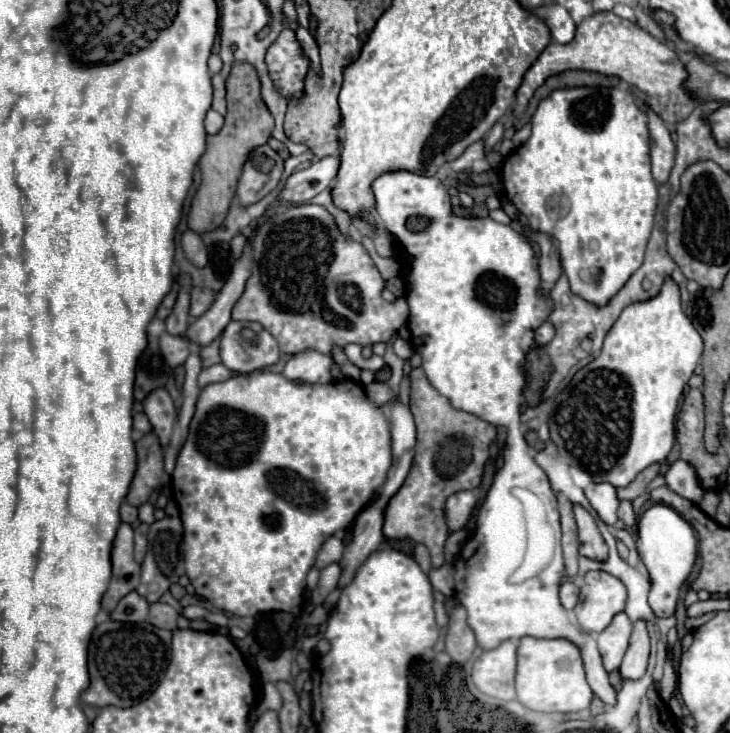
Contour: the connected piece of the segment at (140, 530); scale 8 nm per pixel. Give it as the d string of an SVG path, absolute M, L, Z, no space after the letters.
M141 523L137 529L135 529L135 559L137 563L143 563L143 557L145 557L145 551L147 551L147 539L143 533L147 533L149 525Z

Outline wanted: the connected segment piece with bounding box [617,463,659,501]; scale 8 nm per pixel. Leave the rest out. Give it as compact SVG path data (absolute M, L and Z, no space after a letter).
M657 463L649 465L645 471L641 471L641 473L633 479L633 483L629 483L627 487L619 487L619 489L617 489L619 499L629 499L629 501L633 501L635 497L643 495L645 489L647 489L647 483L649 483L657 473L659 473L659 465L657 465Z

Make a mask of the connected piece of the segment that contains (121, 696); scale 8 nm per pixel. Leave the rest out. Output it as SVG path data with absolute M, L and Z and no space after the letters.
M107 619L105 623L99 623L93 631L91 643L89 643L89 675L91 675L91 685L87 691L81 693L81 701L91 707L131 707L139 701L151 695L151 691L157 687L161 681L167 665L169 665L169 655L171 655L171 631L153 627L151 623L119 623Z

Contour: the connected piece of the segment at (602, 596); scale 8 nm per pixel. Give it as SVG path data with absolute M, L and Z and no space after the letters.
M589 571L581 581L581 599L575 607L575 617L587 633L599 633L623 611L625 599L627 589L617 577L607 571Z

